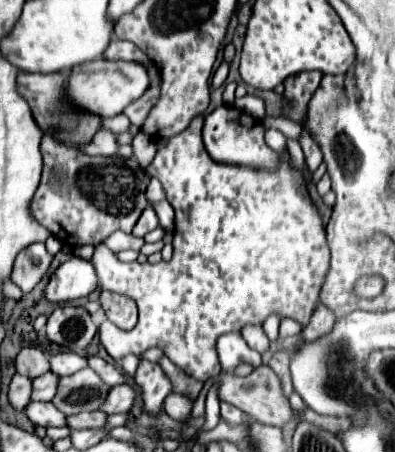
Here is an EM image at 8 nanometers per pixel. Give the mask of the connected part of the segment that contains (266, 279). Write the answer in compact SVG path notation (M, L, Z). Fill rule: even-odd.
M194 117L188 129L168 139L156 151L154 161L146 169L148 175L162 183L166 201L174 207L172 259L156 265L138 261L120 263L106 245L98 245L92 257L100 289L134 299L140 311L138 325L132 331L121 330L109 320L98 327L100 343L108 355L122 361L126 355L140 355L150 347L160 347L184 373L198 381L216 379L222 371L216 353L220 335L240 333L244 325L262 325L268 315L288 317L306 327L320 303L320 289L330 267L330 249L322 217L306 191L302 173L292 169L290 153L284 151L278 155L282 161L276 173L256 173L254 169L240 169L240 165L220 165L212 161L204 149L203 123L204 117Z

